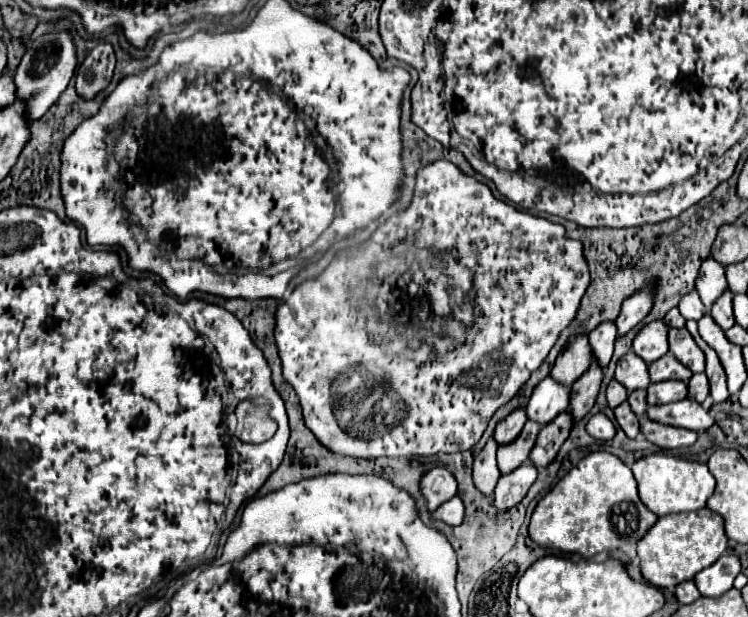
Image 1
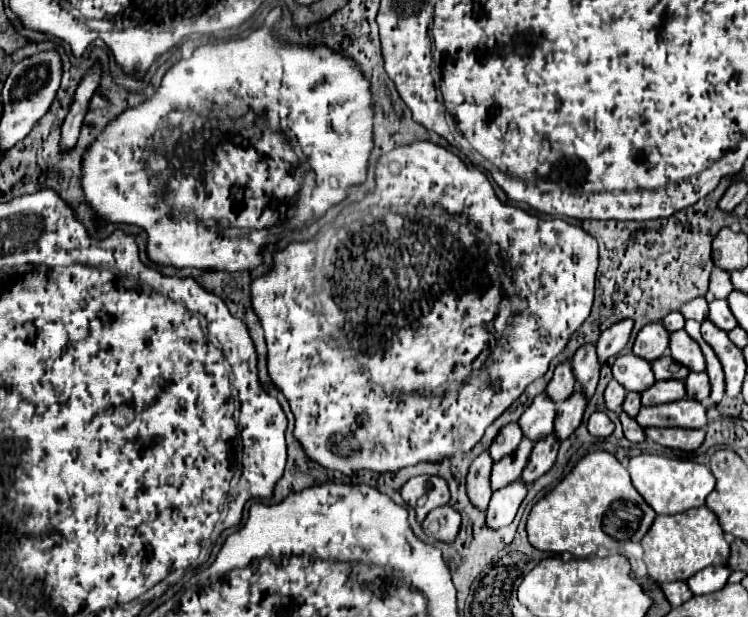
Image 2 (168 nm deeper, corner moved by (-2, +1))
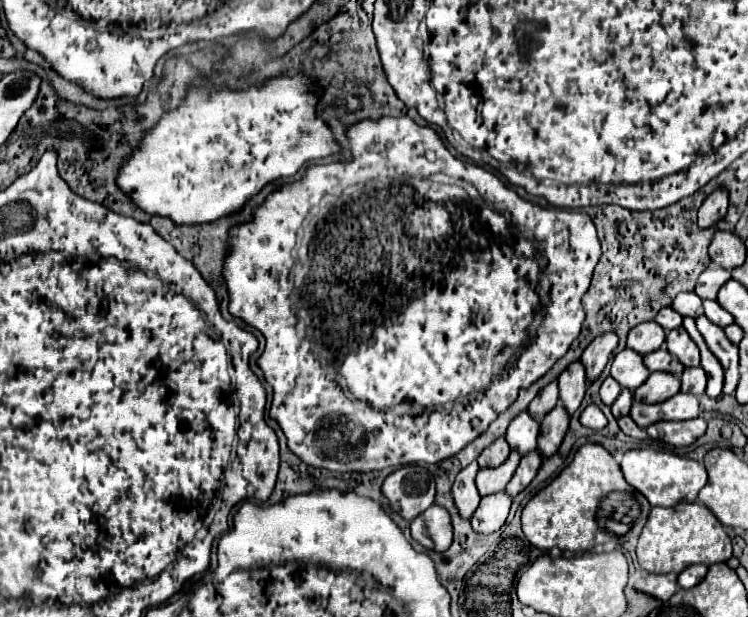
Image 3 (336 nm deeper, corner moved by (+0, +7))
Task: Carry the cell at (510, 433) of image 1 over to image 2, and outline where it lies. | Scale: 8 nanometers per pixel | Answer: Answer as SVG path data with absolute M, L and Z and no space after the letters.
M510 422L508 426L504 426L500 430L500 434L494 438L492 446L490 446L490 454L494 460L500 460L502 456L506 454L512 454L512 450L518 448L522 440L522 434L520 434L520 426L518 422Z

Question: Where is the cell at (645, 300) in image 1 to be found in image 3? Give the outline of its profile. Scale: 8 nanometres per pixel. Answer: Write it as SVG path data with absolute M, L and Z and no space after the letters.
M612 332L602 334L588 344L588 348L584 350L584 354L580 358L580 364L586 370L588 384L592 384L602 374L604 366L608 364L608 358L616 346L618 346L618 336Z

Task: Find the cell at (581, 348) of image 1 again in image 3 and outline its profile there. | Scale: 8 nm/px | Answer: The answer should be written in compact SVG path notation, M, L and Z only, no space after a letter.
M550 382L528 406L528 412L534 416L534 420L542 420L554 406L558 404L558 384Z

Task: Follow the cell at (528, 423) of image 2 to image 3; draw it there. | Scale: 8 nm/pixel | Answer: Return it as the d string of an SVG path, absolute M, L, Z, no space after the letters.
M522 412L520 416L516 416L504 434L506 442L510 444L510 450L518 452L520 456L534 452L538 428L540 428L540 424L528 412Z

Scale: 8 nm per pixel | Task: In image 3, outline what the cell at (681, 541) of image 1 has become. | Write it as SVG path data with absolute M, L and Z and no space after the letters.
M682 502L670 508L652 508L648 522L638 538L636 556L640 566L652 574L676 572L692 564L726 562L732 556L732 542L718 518L700 502Z

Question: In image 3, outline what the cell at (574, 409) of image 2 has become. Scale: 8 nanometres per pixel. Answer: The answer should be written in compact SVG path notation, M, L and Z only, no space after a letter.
M556 406L552 412L544 416L540 422L540 432L538 432L538 452L544 458L550 458L560 442L564 440L564 434L568 430L568 414L562 406Z

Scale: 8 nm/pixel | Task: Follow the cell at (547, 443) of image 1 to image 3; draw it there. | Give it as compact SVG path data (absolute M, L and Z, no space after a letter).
M530 452L530 454L522 456L522 460L520 460L520 464L518 464L514 476L512 476L512 480L506 486L506 494L508 496L520 494L532 482L532 478L536 476L540 464L542 464L542 456L538 452Z

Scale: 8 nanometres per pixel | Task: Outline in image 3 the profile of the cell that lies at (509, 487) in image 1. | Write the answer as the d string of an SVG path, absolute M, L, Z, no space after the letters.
M498 492L498 494L490 494L490 496L482 498L480 506L476 508L476 512L470 518L472 528L478 534L492 534L492 532L500 530L508 518L510 504L512 504L512 498L506 492Z

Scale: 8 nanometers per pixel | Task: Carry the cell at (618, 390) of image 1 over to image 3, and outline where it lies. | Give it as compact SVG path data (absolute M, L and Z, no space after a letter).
M608 376L604 382L602 382L602 386L600 386L600 398L602 398L602 402L606 404L606 406L610 406L616 398L618 398L618 394L620 394L620 386L618 386L618 382L612 378L612 376Z

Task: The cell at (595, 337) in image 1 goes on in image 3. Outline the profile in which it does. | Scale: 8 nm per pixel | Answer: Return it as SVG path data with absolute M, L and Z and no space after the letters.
M580 362L570 364L558 378L558 392L560 392L560 404L562 408L572 416L586 392L586 378L584 378L584 368Z

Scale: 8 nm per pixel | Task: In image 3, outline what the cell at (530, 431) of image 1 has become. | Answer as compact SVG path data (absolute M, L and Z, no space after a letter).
M512 452L502 466L478 470L478 474L476 474L476 488L478 488L480 496L490 496L494 492L502 492L506 488L506 484L510 482L518 462L520 462L518 452Z

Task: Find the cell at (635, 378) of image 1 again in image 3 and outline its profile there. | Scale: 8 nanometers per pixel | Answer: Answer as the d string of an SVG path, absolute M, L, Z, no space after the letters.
M622 350L614 356L612 360L612 378L622 386L634 392L646 378L648 378L648 368L642 362L642 356L634 350Z

